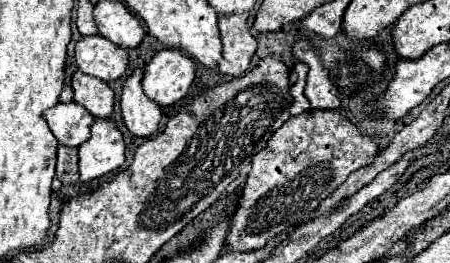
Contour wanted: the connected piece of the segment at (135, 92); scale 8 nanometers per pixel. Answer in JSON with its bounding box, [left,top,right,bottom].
[123,67,161,137]

